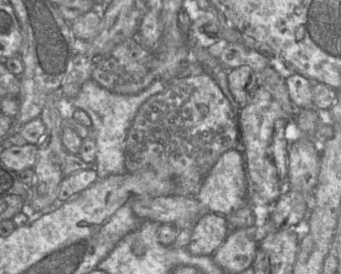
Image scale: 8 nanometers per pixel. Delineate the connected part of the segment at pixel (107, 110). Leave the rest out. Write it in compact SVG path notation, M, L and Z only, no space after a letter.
M92 80L82 85L78 93L79 97L76 99L77 109L85 111L92 121L91 130L96 145L94 169L98 178L127 172L125 168L126 137L140 106L153 95L165 91L174 81L155 80L149 87L136 95L111 93Z

